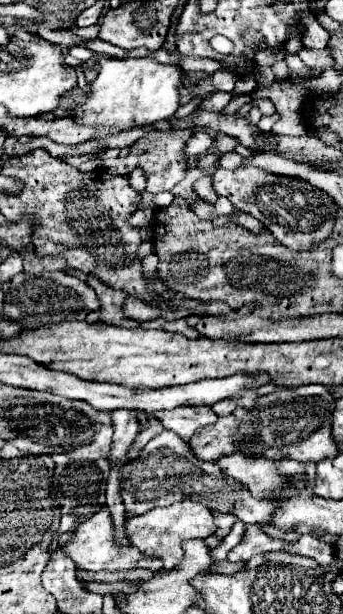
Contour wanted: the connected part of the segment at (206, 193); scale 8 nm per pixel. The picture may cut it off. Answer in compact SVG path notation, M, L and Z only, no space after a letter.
M203 175L199 177L195 183L193 183L193 189L195 193L209 205L215 205L217 201L217 193L213 191L213 185L211 185L211 175Z

